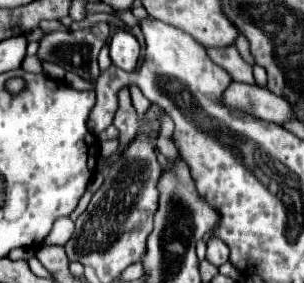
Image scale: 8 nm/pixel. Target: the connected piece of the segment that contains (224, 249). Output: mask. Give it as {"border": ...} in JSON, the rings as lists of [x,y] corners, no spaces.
{"border":[[[211,237],[207,241],[207,261],[213,263],[215,267],[221,267],[223,263],[229,261],[229,247],[221,243],[219,237]]]}

